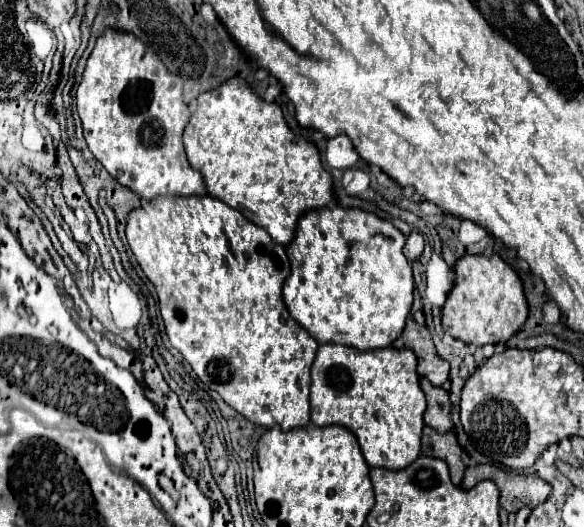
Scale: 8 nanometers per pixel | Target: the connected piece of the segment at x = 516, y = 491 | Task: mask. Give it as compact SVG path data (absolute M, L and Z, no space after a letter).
M494 465L468 467L460 483L462 489L474 487L482 479L492 479L500 489L500 503L506 511L518 511L520 507L536 507L546 501L552 487L534 475L516 475L502 471Z

